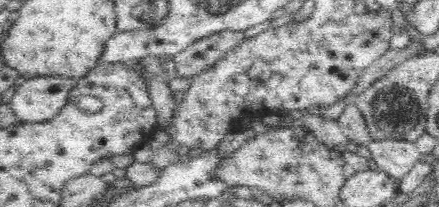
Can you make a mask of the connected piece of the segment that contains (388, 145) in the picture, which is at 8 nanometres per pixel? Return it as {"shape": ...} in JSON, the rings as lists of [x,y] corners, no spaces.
{"shape":[[[371,138],[367,146],[378,169],[397,179],[404,177],[421,156],[415,142],[406,140]]]}

